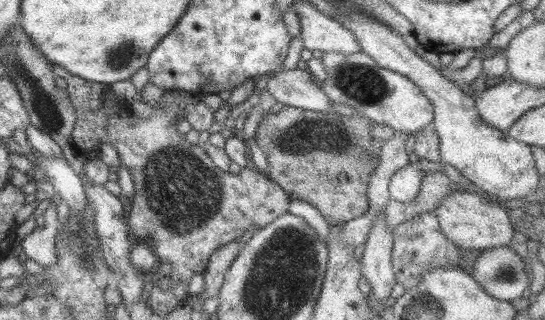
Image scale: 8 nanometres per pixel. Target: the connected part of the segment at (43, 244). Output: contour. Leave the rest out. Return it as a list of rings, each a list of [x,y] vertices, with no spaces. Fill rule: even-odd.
[[[49,199],[49,205],[41,216],[43,217],[43,225],[35,228],[29,235],[25,235],[23,241],[17,244],[21,245],[21,251],[31,261],[35,261],[41,266],[49,266],[56,262],[56,247],[53,237],[57,234],[58,227],[52,199]]]

